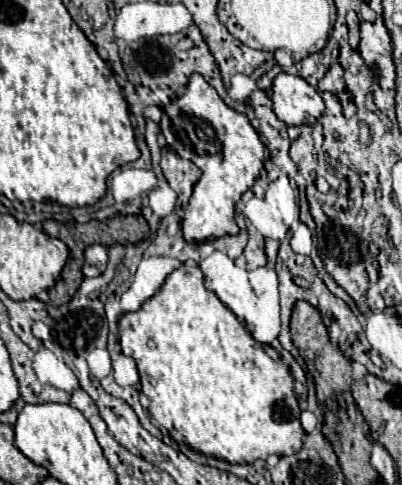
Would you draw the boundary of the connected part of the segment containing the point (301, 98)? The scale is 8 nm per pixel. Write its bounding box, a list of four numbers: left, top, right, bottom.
[272,72,324,126]

